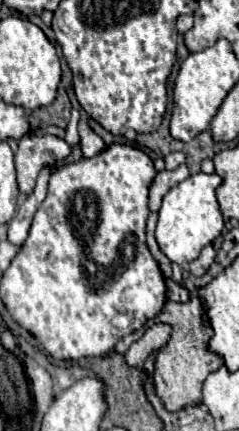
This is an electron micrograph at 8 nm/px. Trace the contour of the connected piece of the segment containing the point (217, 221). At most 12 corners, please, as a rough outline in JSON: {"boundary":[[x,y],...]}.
{"boundary":[[195,173],[159,209],[157,243],[191,263],[223,231],[217,173]]}

